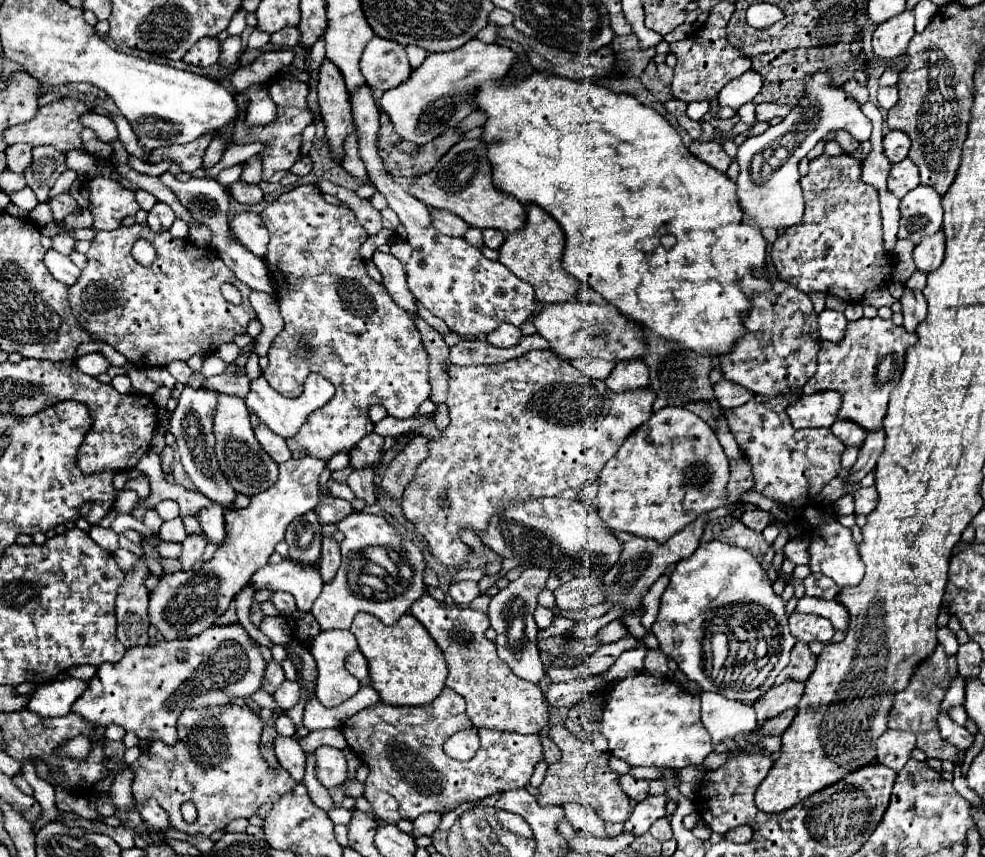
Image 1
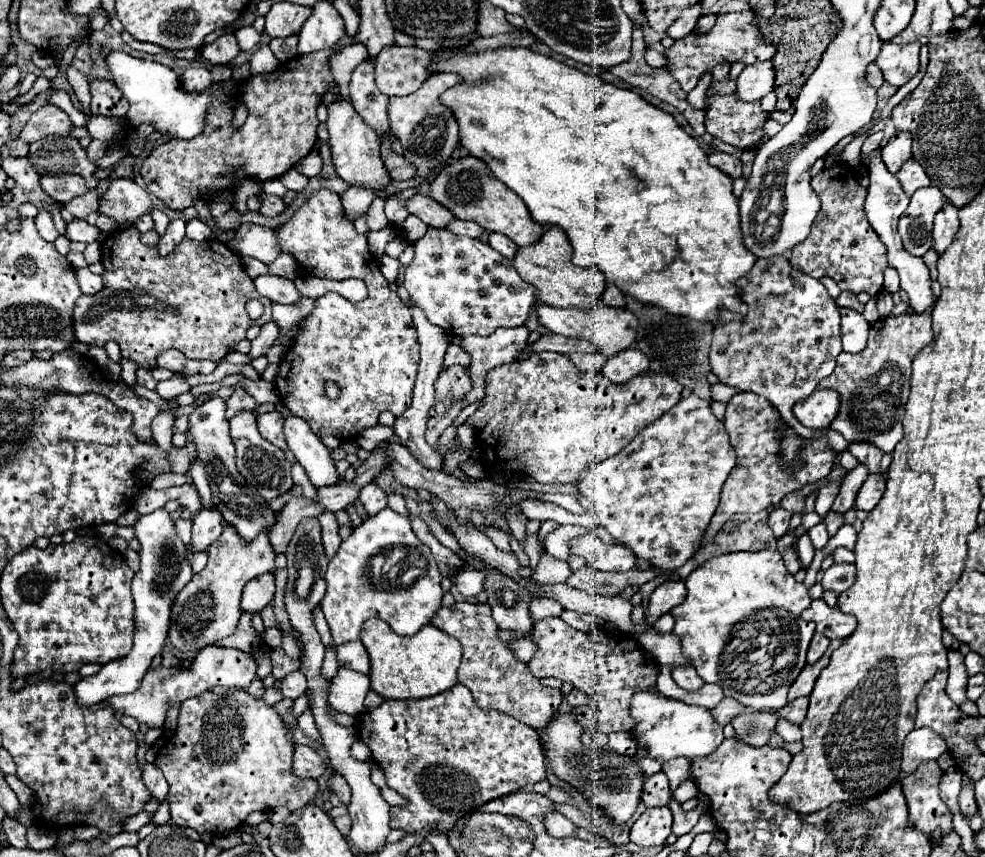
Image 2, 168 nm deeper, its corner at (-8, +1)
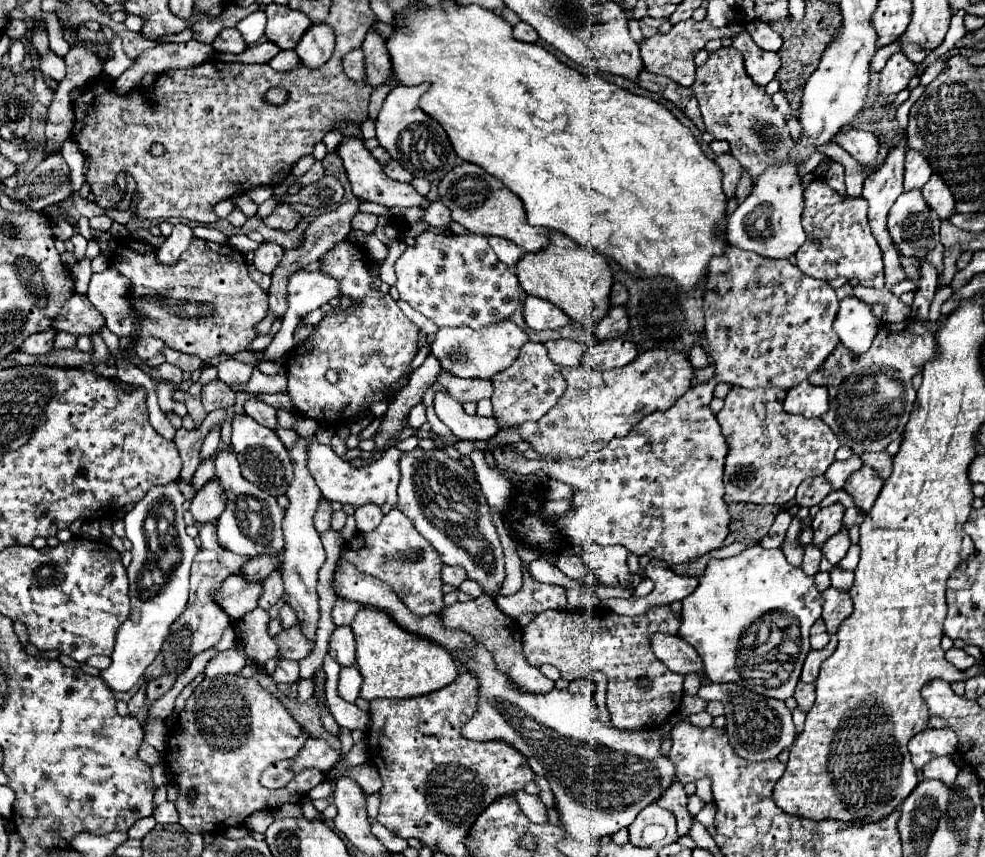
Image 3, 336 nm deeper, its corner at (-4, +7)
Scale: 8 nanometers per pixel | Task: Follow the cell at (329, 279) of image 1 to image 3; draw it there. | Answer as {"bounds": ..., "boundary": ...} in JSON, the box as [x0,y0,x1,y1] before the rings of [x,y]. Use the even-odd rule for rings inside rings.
{"bounds":[285,242,419,428],"boundary":[[[337,242],[319,262],[321,272],[339,282],[339,298],[347,296],[351,304],[327,312],[315,326],[313,336],[293,350],[285,364],[289,380],[287,392],[299,414],[317,420],[321,426],[339,428],[367,412],[373,402],[391,402],[399,392],[393,388],[411,372],[411,362],[417,354],[419,328],[399,310],[389,294],[371,288],[375,278],[369,272],[367,254],[355,242]],[[329,368],[339,372],[337,384],[327,382],[325,372]]]}

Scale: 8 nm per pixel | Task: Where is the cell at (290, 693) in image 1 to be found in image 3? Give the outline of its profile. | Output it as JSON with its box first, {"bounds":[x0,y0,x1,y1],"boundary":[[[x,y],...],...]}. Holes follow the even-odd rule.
{"bounds":[273,658,299,684],"boundary":[[[279,658],[277,670],[275,670],[275,674],[273,674],[273,680],[275,680],[275,682],[295,684],[297,678],[299,678],[299,664],[297,664],[297,662],[291,662],[291,660]]]}

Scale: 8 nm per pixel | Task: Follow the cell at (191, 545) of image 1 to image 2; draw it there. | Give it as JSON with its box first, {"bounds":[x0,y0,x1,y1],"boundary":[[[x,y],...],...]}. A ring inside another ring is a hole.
{"bounds":[193,508,223,550],"boundary":[[[201,508],[193,518],[193,544],[197,550],[207,550],[223,532],[223,516],[217,508]]]}

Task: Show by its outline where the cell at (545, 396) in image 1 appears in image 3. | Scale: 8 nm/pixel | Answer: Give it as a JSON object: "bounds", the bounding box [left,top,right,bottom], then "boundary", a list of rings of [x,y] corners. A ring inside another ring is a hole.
{"bounds":[515,350,693,460],"boundary":[[[647,350],[631,364],[609,372],[589,370],[587,366],[559,366],[567,388],[557,406],[537,422],[515,426],[523,442],[531,444],[543,458],[571,460],[581,458],[591,450],[601,450],[613,438],[625,436],[645,416],[655,410],[671,408],[689,388],[693,366],[675,350]]]}

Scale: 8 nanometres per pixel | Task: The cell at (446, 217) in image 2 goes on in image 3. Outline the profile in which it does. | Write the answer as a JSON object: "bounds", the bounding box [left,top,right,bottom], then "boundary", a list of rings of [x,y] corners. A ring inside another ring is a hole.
{"bounds":[337,136,431,208],"boundary":[[[343,136],[343,140],[339,142],[337,146],[337,154],[339,158],[343,160],[343,166],[345,166],[345,172],[347,172],[347,178],[351,182],[351,190],[355,196],[367,200],[367,202],[377,202],[377,204],[383,204],[383,206],[399,206],[399,208],[427,208],[431,202],[421,196],[411,184],[407,182],[393,182],[379,166],[377,158],[373,158],[371,150],[365,146],[365,142],[361,138],[355,138],[355,136]]]}

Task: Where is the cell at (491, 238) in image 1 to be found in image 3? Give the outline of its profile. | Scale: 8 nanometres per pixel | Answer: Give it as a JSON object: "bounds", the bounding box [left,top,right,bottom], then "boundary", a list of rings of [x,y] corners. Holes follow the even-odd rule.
{"bounds":[487,236,523,266],"boundary":[[[489,236],[487,240],[489,240],[489,246],[495,250],[495,254],[499,256],[499,260],[505,262],[507,266],[515,266],[517,260],[523,256],[523,250],[521,250],[515,242],[511,242],[511,240],[507,240],[507,238]]]}

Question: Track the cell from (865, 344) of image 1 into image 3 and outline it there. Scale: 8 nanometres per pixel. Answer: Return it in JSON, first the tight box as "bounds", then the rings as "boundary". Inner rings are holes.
{"bounds":[809,320,935,454],"boundary":[[[903,320],[897,324],[883,324],[871,348],[865,354],[853,354],[845,346],[837,346],[809,382],[827,386],[829,410],[823,416],[827,426],[835,432],[841,444],[849,446],[855,454],[881,452],[889,442],[903,434],[915,402],[911,378],[933,358],[935,338],[927,322]]]}

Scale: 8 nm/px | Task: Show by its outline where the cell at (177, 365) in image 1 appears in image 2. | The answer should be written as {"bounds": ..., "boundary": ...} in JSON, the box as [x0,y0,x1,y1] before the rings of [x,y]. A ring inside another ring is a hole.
{"bounds":[157,350,187,374],"boundary":[[[163,350],[163,352],[157,356],[157,366],[167,368],[167,370],[171,370],[171,372],[175,372],[175,374],[185,368],[185,362],[187,362],[187,358],[181,356],[181,352],[177,352],[177,350]]]}

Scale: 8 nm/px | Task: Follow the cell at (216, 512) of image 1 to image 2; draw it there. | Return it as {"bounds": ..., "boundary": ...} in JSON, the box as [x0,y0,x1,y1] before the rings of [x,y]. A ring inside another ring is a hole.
{"bounds":[191,460,215,508],"boundary":[[[195,460],[193,466],[191,466],[191,478],[193,478],[193,484],[199,492],[199,496],[203,498],[203,506],[209,508],[209,506],[215,506],[213,504],[213,498],[211,498],[211,488],[209,488],[209,476],[207,476],[207,470],[205,470],[205,464],[201,460]]]}

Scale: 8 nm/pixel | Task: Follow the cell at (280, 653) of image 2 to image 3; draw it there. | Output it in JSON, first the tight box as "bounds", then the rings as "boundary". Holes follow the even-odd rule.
{"bounds":[275,626,309,660],"boundary":[[[293,626],[289,630],[283,630],[275,636],[277,648],[279,648],[279,656],[287,658],[287,660],[301,660],[309,654],[309,644],[305,638],[301,638],[301,630],[299,626]]]}

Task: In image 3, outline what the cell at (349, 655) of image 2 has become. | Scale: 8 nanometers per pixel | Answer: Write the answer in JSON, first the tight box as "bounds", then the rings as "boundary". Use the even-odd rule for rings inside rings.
{"bounds":[329,626,355,666],"boundary":[[[339,626],[333,630],[329,654],[339,666],[355,666],[355,638],[351,626]]]}

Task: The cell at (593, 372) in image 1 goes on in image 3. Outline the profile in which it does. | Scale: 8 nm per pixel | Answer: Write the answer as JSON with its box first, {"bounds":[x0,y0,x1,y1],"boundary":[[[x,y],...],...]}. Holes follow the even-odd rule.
{"bounds":[545,340,589,366],"boundary":[[[549,340],[545,346],[549,350],[549,358],[555,364],[563,364],[563,366],[579,366],[581,356],[585,354],[585,350],[589,350],[587,344],[571,342],[571,340]]]}

